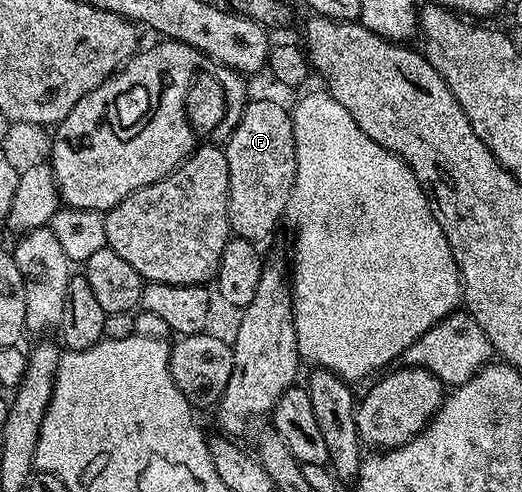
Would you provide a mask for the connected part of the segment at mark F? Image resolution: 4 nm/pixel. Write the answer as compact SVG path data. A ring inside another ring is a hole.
M268 98L249 101L238 120L234 133L227 135L228 146L223 147L226 164L230 172L228 185L228 224L231 233L257 244L263 244L276 230L276 225L285 217L290 192L296 179L296 145L292 115Z

